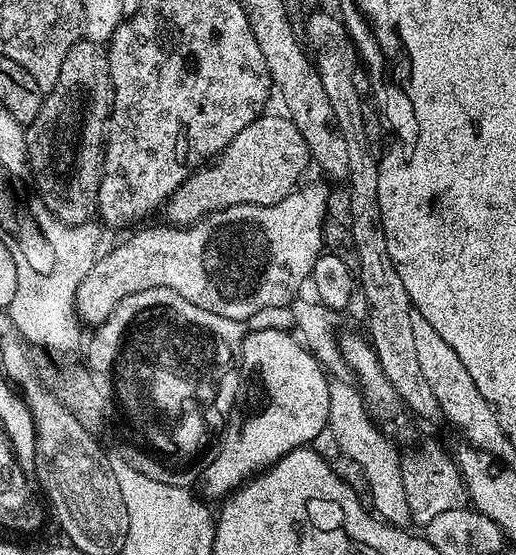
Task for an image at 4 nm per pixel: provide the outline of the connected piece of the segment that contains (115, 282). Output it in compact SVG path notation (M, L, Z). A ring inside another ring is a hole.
M306 184L296 187L295 191L290 192L286 198L276 204L233 204L228 208L219 208L216 212L209 212L206 216L196 220L195 223L186 226L147 228L144 232L139 232L136 236L129 237L124 244L117 245L112 252L104 251L96 259L93 270L89 270L89 274L85 274L81 286L75 292L75 310L80 321L84 325L91 324L90 326L103 324L109 318L109 314L115 312L115 307L126 296L137 294L141 290L153 290L154 288L168 288L177 294L181 294L181 298L185 298L185 302L193 302L193 306L201 306L201 310L209 310L213 314L221 314L221 318L244 322L250 321L250 316L255 316L258 312L265 311L266 308L283 308L287 303L288 307L300 295L299 287L305 284L305 281L310 277L317 258L324 251L323 225L329 216L329 213L327 213L327 188L323 184Z

